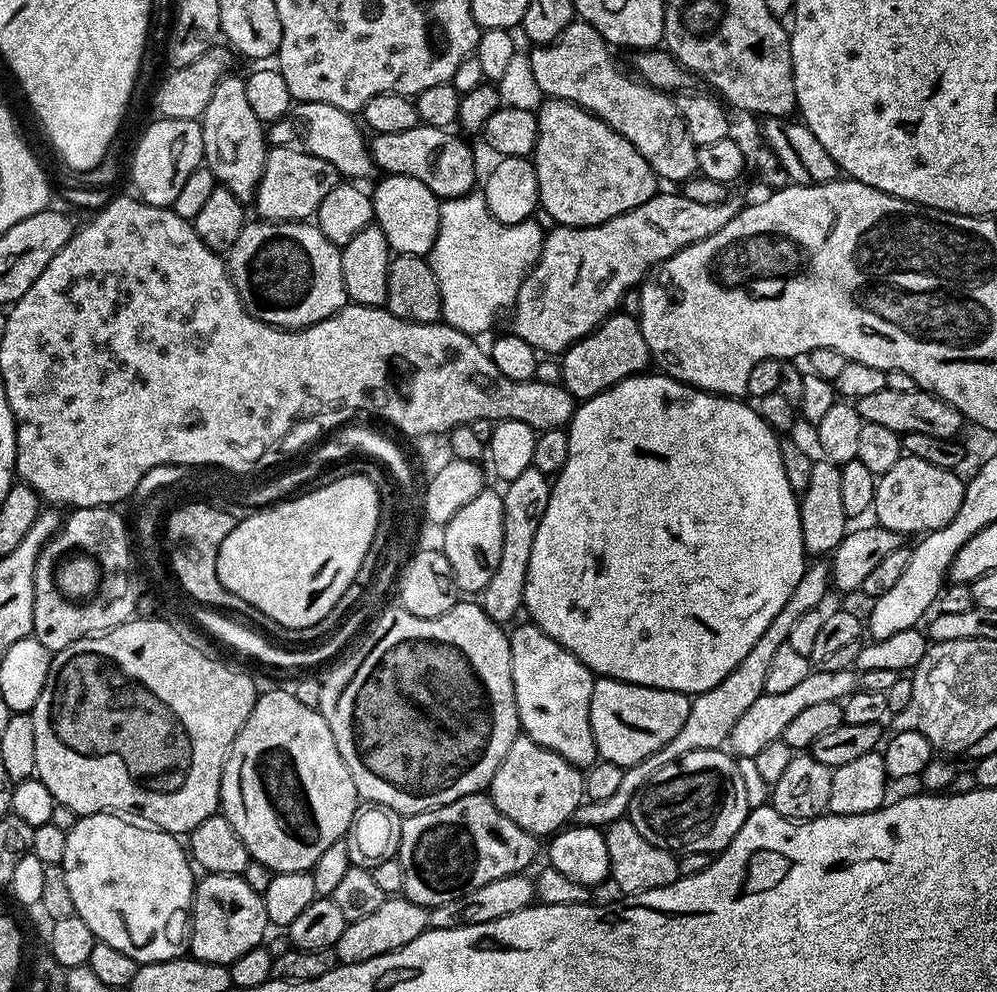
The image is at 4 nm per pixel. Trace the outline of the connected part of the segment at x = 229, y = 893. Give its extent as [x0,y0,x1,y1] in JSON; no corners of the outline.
[190,876,270,966]

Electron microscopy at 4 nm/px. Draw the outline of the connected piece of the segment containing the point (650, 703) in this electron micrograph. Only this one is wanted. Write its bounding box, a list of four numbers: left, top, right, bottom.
[590,678,691,769]

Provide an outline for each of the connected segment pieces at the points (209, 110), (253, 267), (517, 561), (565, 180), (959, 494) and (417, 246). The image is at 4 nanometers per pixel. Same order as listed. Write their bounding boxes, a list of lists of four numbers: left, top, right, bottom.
[[200,74,270,202],[227,218,349,330],[482,468,552,625],[534,98,658,228],[872,455,965,534],[370,175,441,257]]

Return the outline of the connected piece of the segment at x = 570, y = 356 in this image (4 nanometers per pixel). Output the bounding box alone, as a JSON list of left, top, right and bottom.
[559,310,650,402]

